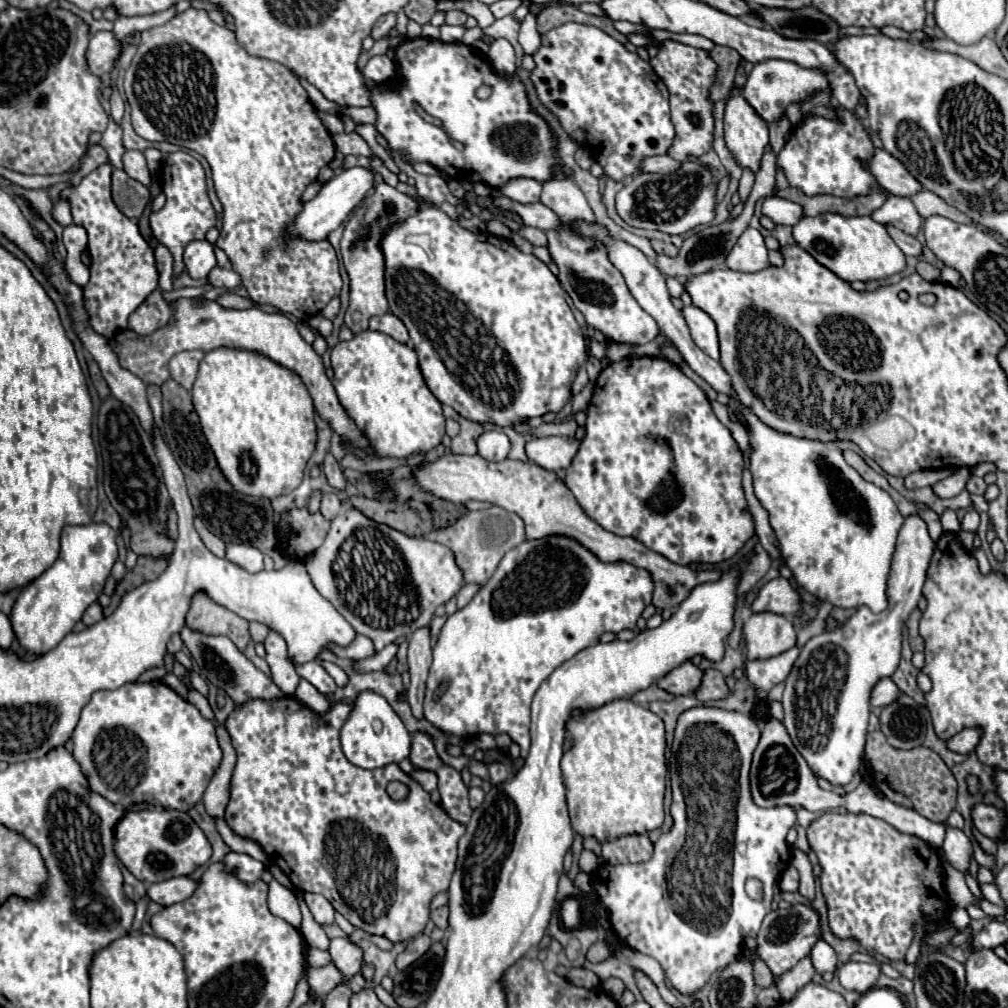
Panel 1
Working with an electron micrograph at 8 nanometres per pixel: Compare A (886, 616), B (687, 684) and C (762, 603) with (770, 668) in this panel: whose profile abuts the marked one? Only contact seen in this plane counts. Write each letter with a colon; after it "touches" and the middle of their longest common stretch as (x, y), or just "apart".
A: touches (792, 665)
B: apart
C: apart

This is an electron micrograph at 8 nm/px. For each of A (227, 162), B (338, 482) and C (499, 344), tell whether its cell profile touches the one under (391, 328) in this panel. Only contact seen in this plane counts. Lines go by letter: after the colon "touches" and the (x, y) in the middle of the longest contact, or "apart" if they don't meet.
A: apart
B: apart
C: touches (403, 323)

